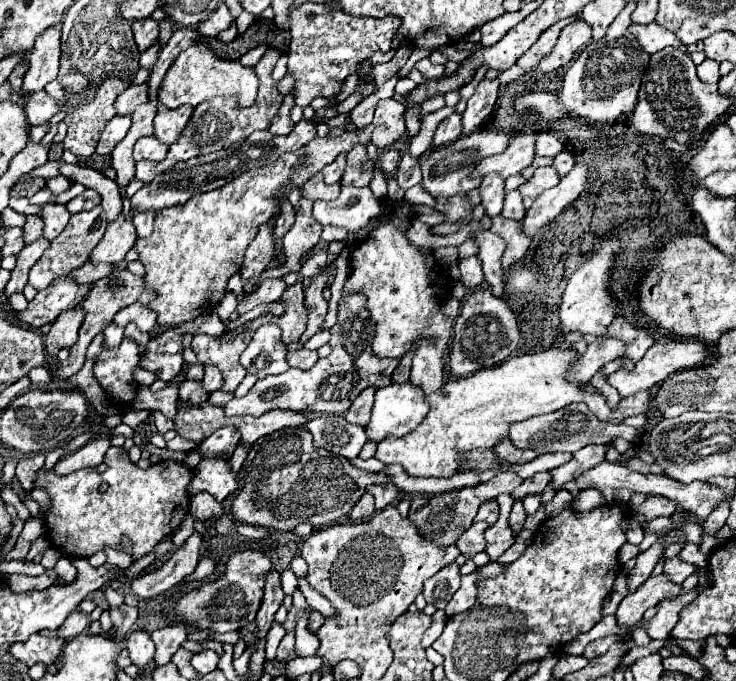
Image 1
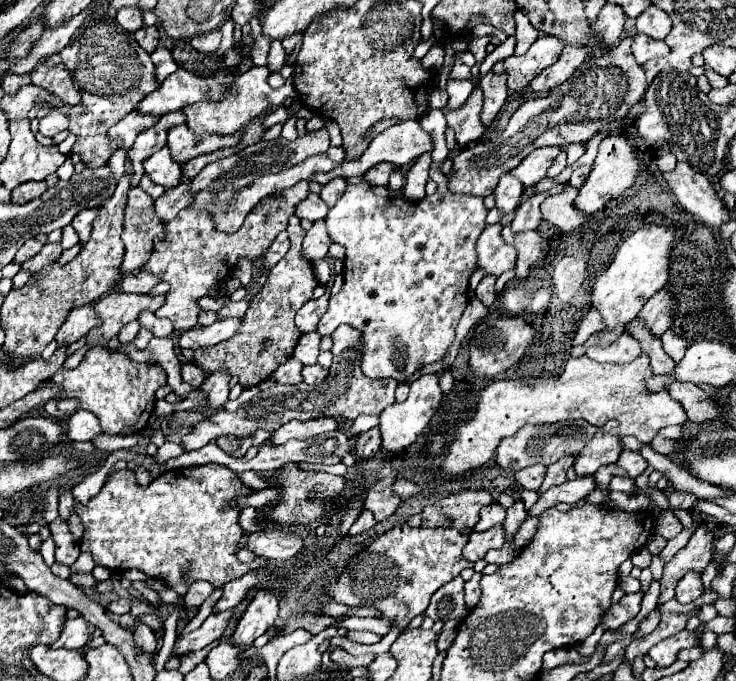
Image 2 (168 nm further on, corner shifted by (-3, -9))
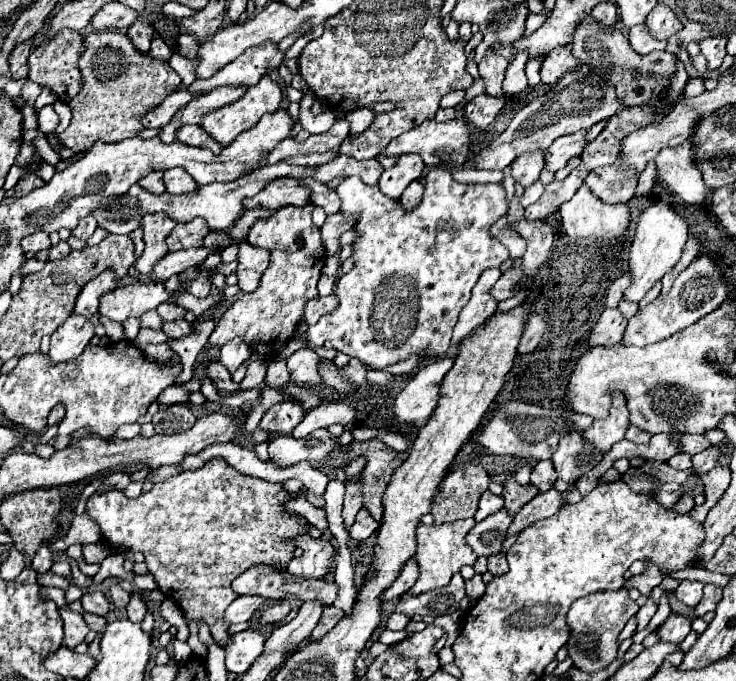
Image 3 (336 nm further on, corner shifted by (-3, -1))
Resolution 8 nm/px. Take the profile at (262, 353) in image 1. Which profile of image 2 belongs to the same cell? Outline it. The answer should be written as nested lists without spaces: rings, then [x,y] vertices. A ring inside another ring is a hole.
[[[297,358],[287,360],[287,364],[281,364],[275,372],[273,372],[273,380],[277,384],[299,384],[301,378],[301,368],[303,364]]]

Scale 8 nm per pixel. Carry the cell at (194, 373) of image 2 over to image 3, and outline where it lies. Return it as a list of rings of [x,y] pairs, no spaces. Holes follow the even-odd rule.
[[[207,362],[207,364],[205,364],[205,374],[213,380],[213,384],[215,384],[219,390],[229,390],[229,392],[233,392],[233,390],[239,388],[237,384],[231,382],[231,374],[229,374],[227,368],[221,366],[219,362]]]

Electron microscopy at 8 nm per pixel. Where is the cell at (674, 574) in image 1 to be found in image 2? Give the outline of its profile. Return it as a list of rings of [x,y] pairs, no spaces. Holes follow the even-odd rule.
[[[689,572],[687,576],[683,576],[683,580],[679,580],[679,584],[675,588],[675,598],[681,604],[691,604],[701,594],[703,594],[701,576],[695,576],[695,572]]]

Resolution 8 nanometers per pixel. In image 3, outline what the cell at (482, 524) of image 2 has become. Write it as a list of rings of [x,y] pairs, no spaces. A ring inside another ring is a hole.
[[[487,490],[487,492],[481,496],[481,500],[479,500],[479,510],[477,510],[477,514],[475,514],[475,520],[481,522],[481,520],[487,518],[489,514],[495,514],[495,512],[503,510],[503,506],[505,506],[503,498],[501,498],[501,496],[495,496],[495,494],[491,494],[491,492]]]

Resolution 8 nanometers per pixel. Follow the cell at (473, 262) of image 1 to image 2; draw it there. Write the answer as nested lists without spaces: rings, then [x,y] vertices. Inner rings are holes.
[[[485,276],[481,280],[481,284],[477,286],[475,290],[475,296],[485,304],[485,306],[491,306],[497,298],[497,292],[495,292],[495,282],[497,282],[497,276]]]

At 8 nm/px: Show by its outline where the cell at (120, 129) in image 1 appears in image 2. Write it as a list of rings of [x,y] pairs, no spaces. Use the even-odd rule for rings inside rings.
[[[131,112],[127,114],[121,122],[117,122],[109,136],[111,140],[119,140],[121,148],[131,148],[131,144],[135,142],[135,136],[141,134],[143,130],[149,130],[151,126],[155,126],[159,122],[159,116],[153,114],[139,114],[139,112]]]

